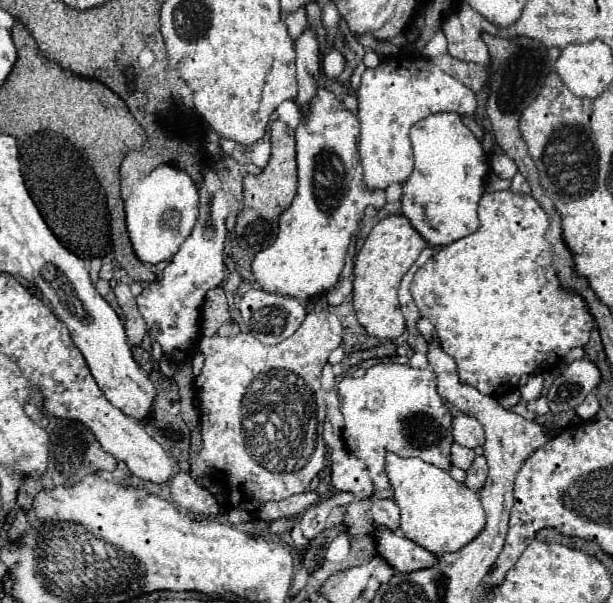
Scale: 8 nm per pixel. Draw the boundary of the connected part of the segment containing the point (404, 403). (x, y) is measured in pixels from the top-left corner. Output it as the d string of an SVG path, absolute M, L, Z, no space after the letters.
M375 364L365 370L361 378L345 376L339 380L337 390L341 388L341 412L345 416L345 428L341 432L343 442L351 452L355 452L359 458L367 462L369 474L375 482L375 496L377 498L389 498L393 500L395 490L391 490L391 480L387 478L387 454L399 454L399 456L415 456L423 462L429 462L445 472L451 470L451 446L453 446L453 414L443 400L443 396L437 390L435 372L419 370L405 364Z

